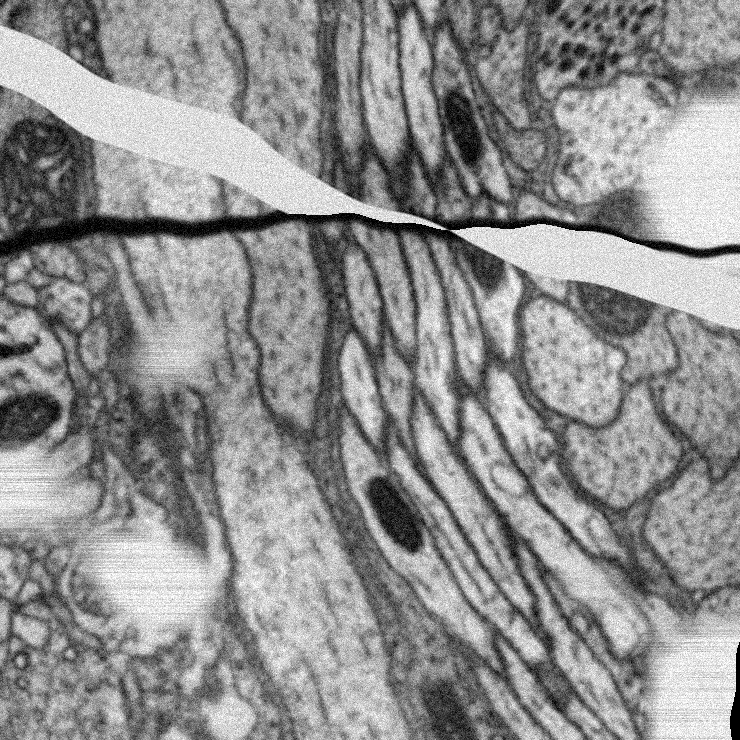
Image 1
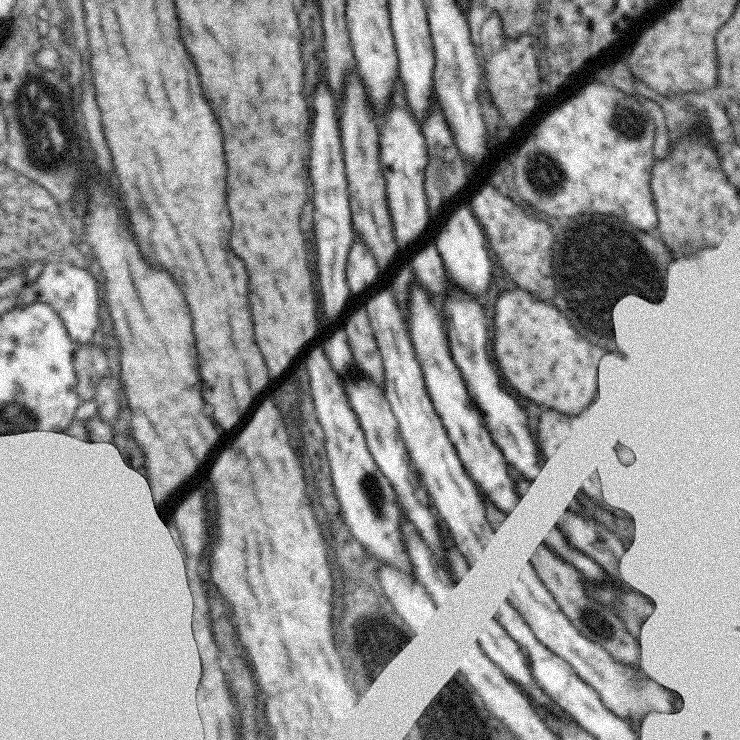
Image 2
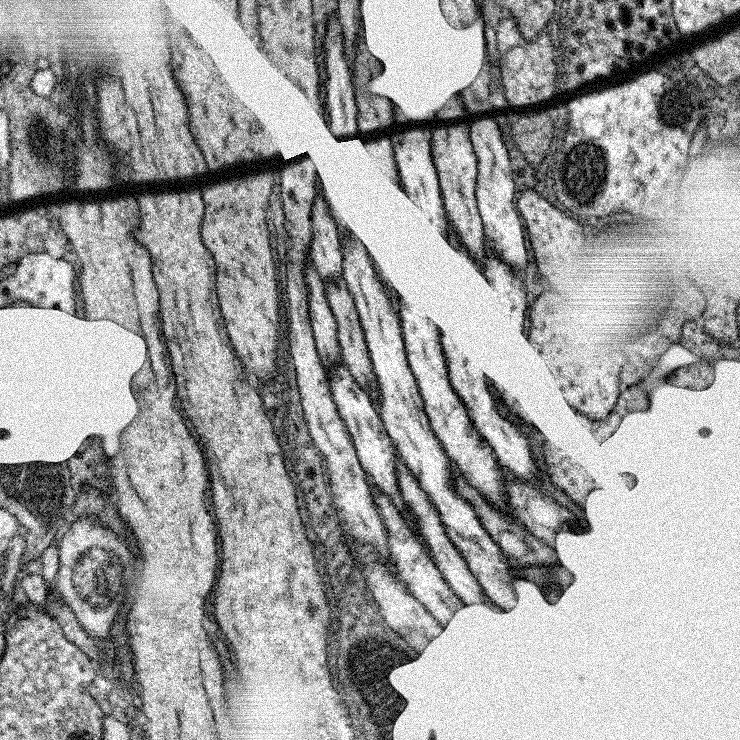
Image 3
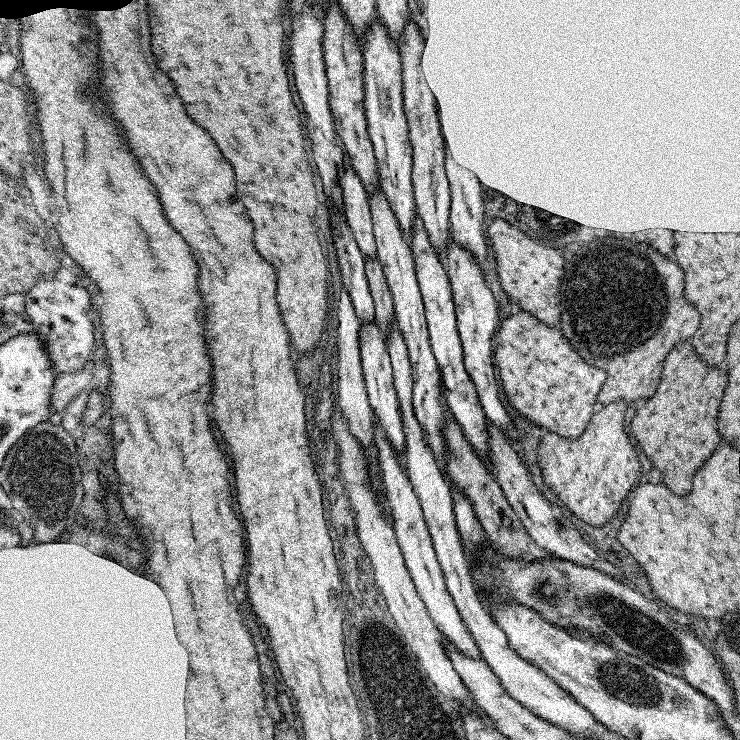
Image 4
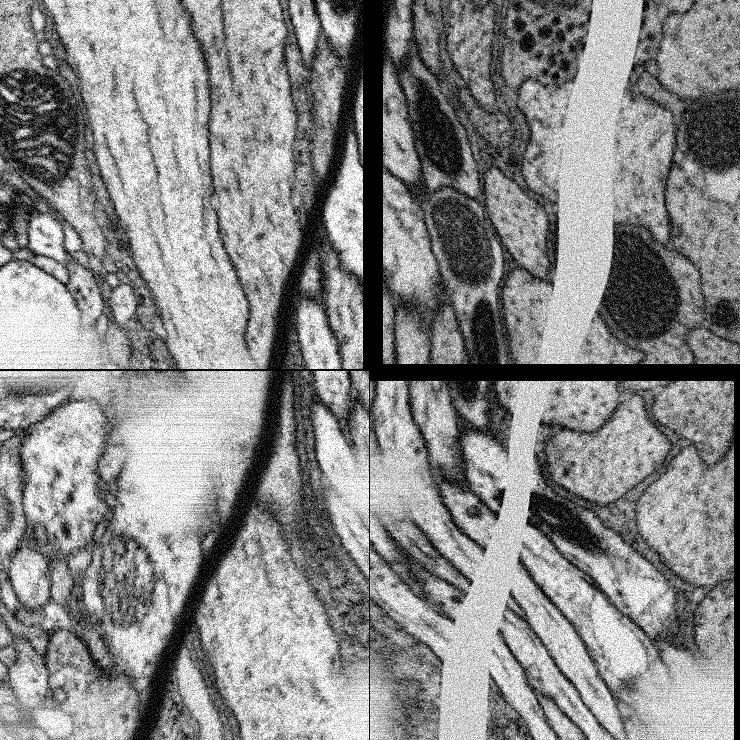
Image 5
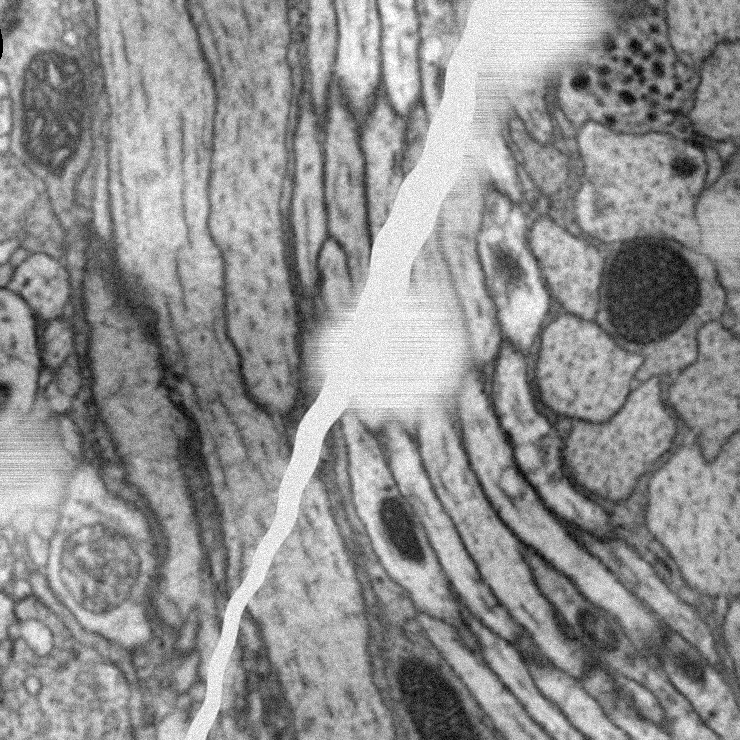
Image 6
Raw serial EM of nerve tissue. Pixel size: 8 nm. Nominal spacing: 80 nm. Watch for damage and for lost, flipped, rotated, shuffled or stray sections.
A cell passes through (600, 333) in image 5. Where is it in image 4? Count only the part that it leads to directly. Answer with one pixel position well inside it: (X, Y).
(545, 383)

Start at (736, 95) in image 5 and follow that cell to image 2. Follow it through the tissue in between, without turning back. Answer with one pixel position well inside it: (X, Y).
(700, 213)

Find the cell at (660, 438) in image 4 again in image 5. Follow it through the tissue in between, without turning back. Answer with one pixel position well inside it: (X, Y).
(699, 408)

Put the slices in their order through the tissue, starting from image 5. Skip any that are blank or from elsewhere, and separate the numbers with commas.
5, 1, 6, 2, 3, 4

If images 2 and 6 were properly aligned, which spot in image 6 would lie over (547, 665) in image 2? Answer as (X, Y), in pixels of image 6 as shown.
(547, 673)

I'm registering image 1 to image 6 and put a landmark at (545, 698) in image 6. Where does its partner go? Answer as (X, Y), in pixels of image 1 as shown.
(536, 683)

